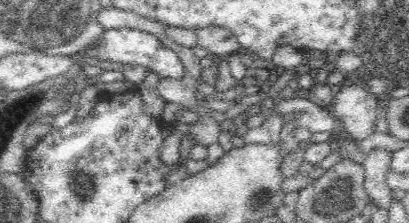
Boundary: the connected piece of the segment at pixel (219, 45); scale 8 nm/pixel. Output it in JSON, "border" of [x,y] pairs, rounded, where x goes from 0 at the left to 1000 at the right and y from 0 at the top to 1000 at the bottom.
{"border":[[[506,117],[506,126],[482,126],[482,197],[506,224],[511,260],[560,260],[565,242],[579,242],[584,215],[594,215],[579,170],[550,135],[550,126],[531,126],[531,117]]]}

